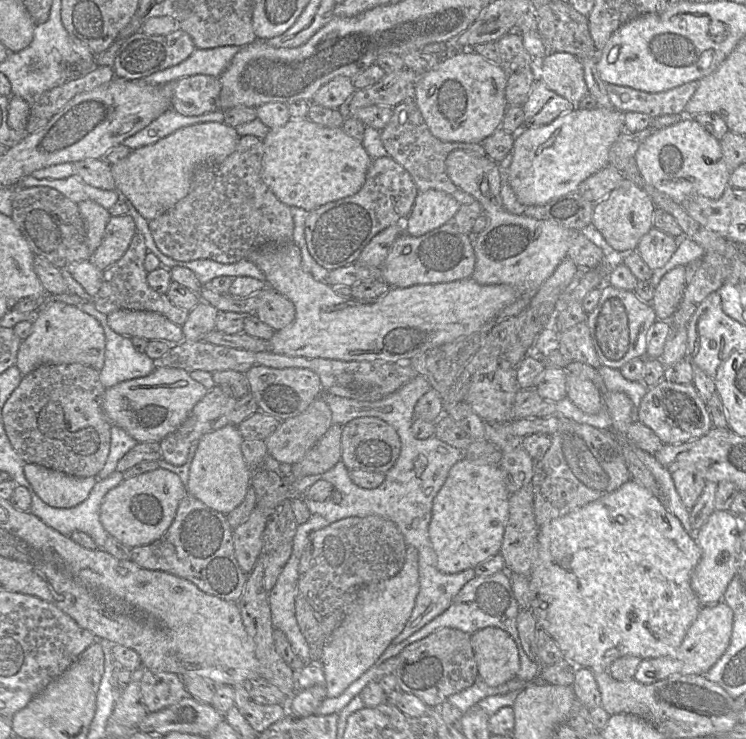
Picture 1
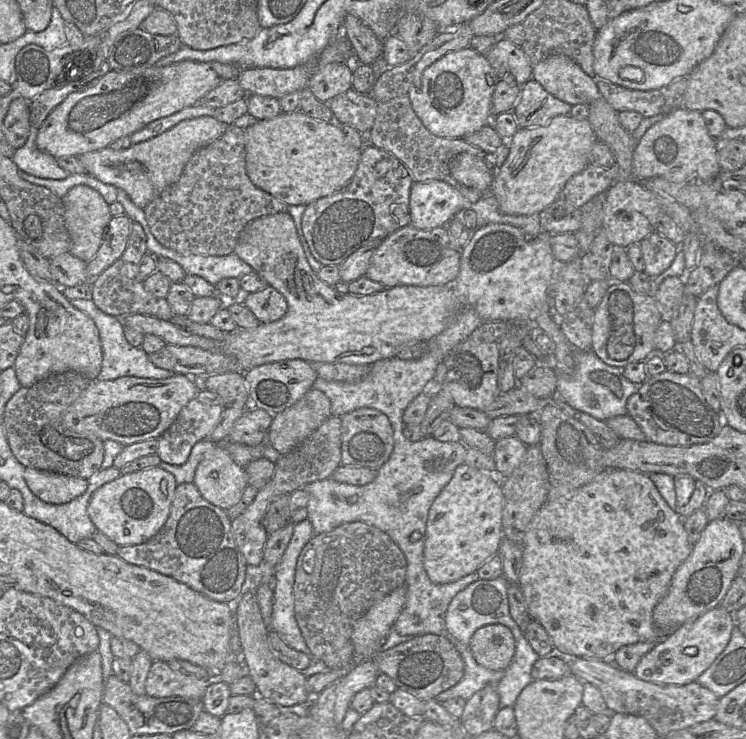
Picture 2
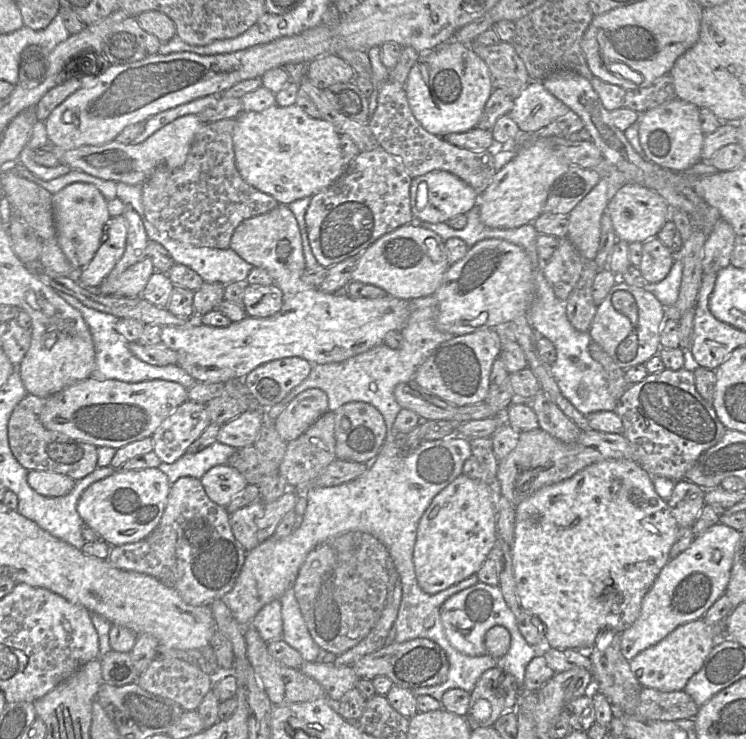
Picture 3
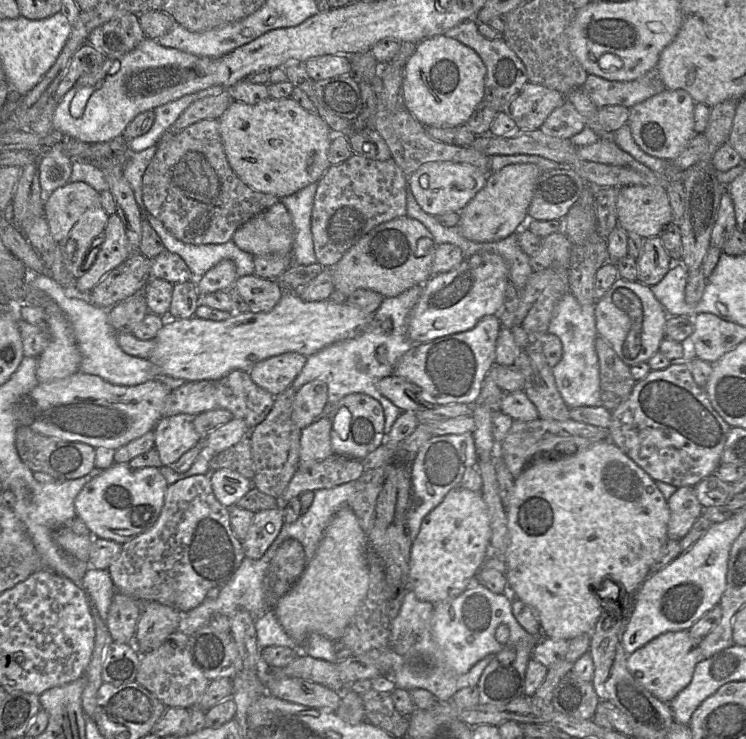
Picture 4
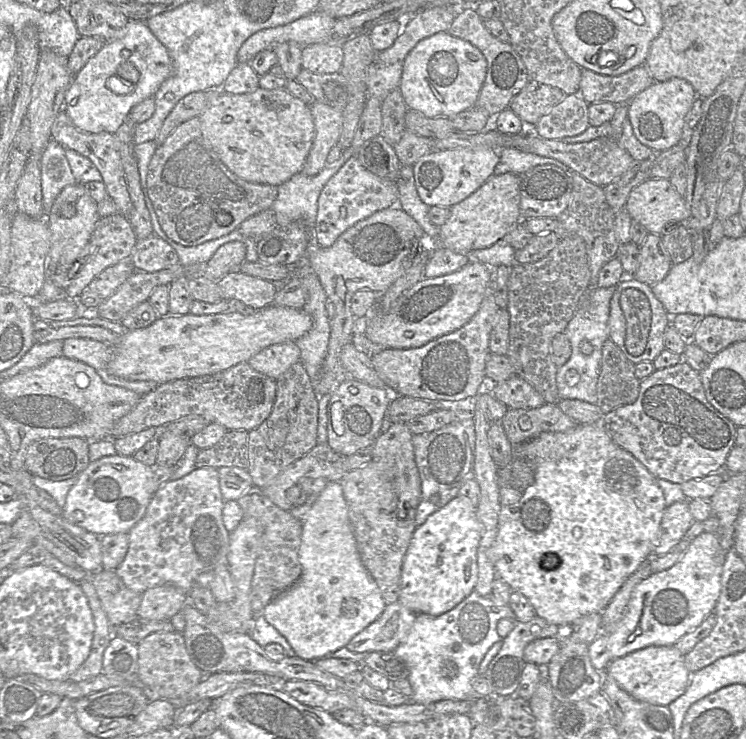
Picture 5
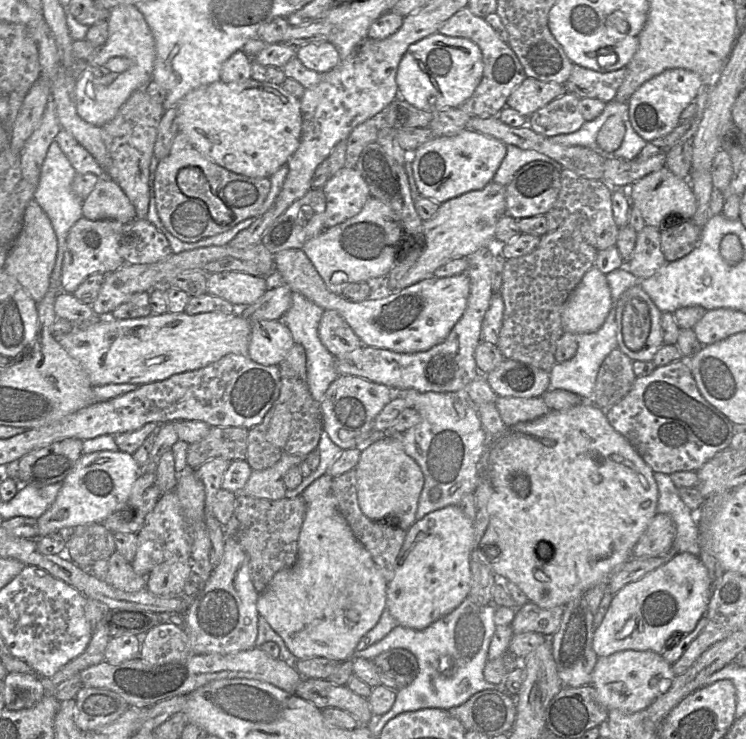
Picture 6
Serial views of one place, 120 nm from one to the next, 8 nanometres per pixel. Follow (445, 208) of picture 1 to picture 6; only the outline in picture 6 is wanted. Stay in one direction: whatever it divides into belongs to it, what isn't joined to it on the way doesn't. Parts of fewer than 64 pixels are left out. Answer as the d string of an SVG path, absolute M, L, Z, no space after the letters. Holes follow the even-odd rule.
M471 129L436 137L413 153L407 151L408 158L412 159L413 175L419 194L438 204L485 188L493 181L506 153L505 143Z

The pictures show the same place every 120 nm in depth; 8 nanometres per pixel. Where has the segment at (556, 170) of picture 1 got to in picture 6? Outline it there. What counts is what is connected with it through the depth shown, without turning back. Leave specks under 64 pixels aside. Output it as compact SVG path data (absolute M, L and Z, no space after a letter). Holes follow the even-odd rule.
M490 182L482 190L471 191L452 198L440 205L433 218L423 221L425 249L411 270L397 281L395 291L424 279L433 277L434 272L447 262L468 257L478 249L488 246L495 238L498 220L506 215L506 186Z

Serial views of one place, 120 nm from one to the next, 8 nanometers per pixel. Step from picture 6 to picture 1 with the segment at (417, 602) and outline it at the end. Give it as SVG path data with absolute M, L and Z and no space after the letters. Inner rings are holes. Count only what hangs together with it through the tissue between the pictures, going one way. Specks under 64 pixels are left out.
M464 457L449 470L447 479L433 500L429 538L437 555L437 568L446 574L474 569L500 553L509 514L509 492L499 466L478 464Z

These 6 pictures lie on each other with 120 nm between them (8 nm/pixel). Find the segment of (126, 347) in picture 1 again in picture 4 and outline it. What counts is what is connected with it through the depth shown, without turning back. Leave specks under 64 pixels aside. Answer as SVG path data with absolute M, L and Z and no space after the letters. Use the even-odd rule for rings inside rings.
M25 269L25 283L44 292L67 316L74 331L76 342L81 353L80 371L96 375L113 385L136 386L150 380L162 382L170 390L186 383L186 380L165 375L149 359L126 354L119 346L117 332L109 323L108 309L98 307L88 301L86 296L69 297L64 287L55 282L48 274L37 274Z

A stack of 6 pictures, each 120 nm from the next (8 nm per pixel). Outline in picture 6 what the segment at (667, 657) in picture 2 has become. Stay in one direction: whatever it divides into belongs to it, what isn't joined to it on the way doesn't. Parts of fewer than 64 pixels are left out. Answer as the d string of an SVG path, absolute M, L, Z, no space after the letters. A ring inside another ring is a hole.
M623 650L598 657L593 669L591 686L596 689L600 702L608 709L634 713L646 709L670 688L675 674L672 664L653 651Z

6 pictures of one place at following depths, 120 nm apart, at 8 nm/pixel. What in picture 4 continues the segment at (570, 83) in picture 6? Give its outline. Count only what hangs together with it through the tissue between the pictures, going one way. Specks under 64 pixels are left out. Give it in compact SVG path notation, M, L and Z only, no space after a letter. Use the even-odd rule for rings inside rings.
M657 68L632 81L610 81L588 74L582 87L597 108L622 105L627 108L663 92L666 86Z

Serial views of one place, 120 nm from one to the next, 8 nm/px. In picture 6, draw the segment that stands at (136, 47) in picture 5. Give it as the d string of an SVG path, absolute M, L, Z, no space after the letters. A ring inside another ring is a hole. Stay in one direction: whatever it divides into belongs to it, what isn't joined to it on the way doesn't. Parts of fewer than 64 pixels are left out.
M120 5L109 10L108 39L99 48L90 65L76 81L77 114L87 123L102 127L111 121L130 95L145 88L152 80L156 57L155 40L142 15L134 5Z

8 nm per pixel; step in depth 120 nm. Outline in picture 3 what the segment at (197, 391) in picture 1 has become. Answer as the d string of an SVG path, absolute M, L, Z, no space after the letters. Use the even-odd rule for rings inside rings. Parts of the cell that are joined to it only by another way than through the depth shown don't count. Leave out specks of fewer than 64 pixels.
M89 377L47 397L40 420L43 426L70 438L119 449L152 436L161 423L181 404L188 401L188 389L167 380L127 383Z

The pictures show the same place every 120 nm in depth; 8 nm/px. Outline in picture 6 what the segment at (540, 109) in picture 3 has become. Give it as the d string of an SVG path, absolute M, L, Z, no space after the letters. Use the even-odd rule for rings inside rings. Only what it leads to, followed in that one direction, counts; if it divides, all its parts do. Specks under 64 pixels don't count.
M526 77L507 100L507 106L530 117L534 112L567 92L565 85Z

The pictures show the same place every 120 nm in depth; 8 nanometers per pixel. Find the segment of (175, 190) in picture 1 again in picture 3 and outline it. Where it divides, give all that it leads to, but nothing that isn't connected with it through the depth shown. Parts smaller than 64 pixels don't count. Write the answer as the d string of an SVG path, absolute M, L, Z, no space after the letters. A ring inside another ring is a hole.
M190 114L175 119L145 141L136 145L126 145L113 140L103 145L86 145L69 150L49 145L49 149L60 164L67 165L71 169L115 183L142 185L158 166L164 165L169 169L182 167L187 159L192 142L203 124L198 115Z

